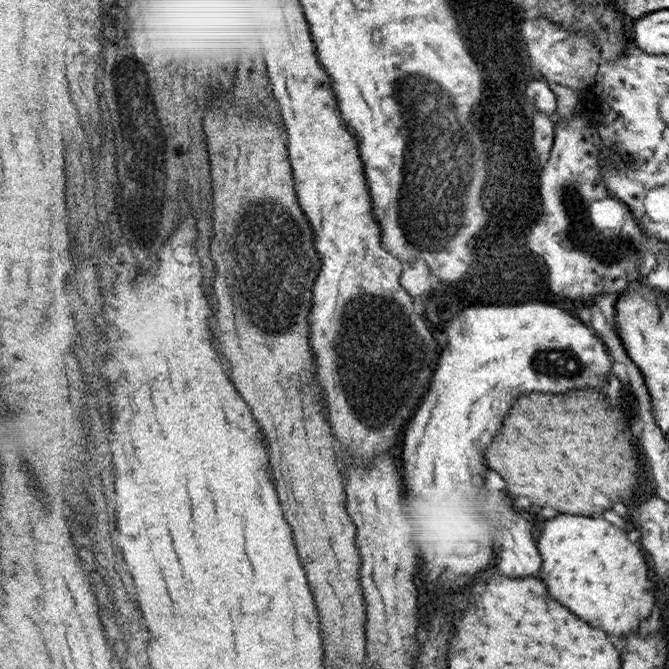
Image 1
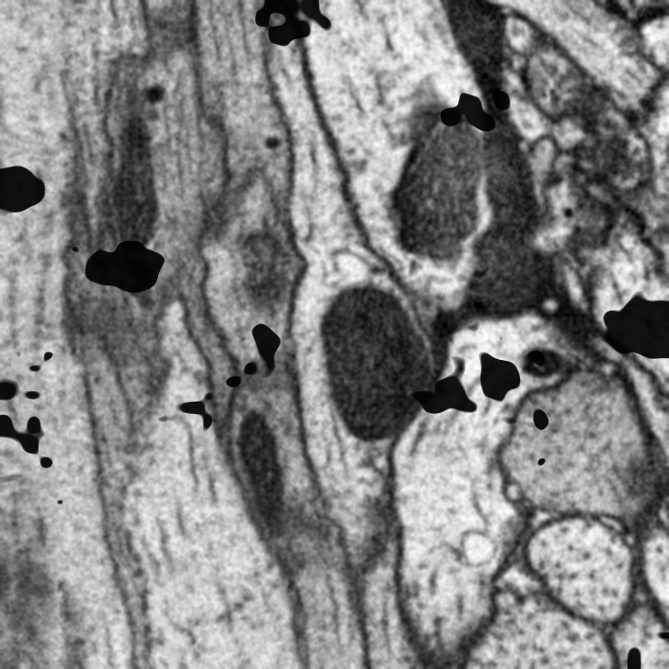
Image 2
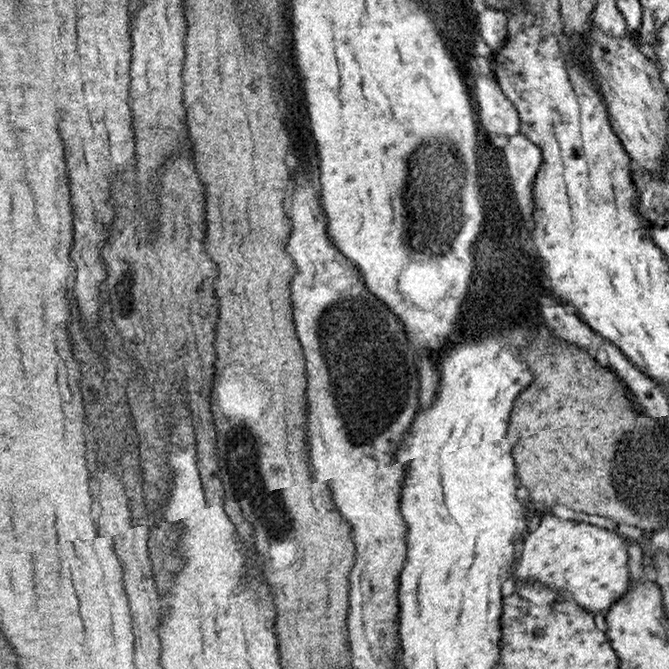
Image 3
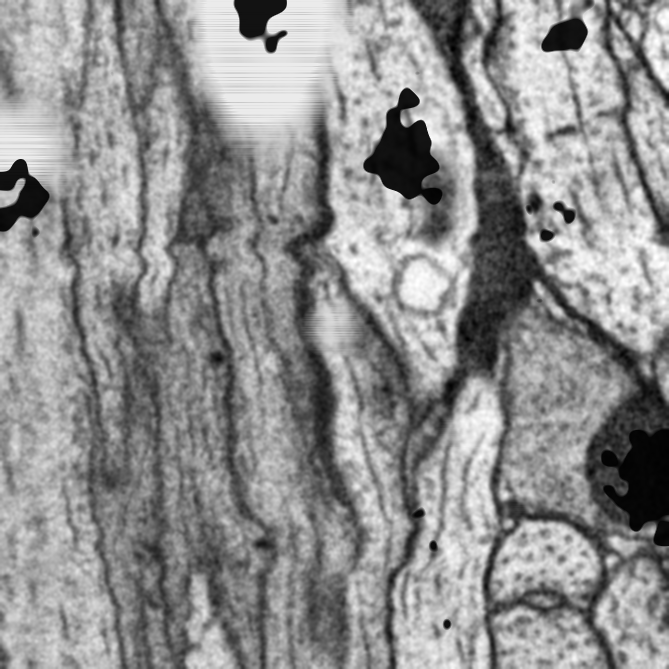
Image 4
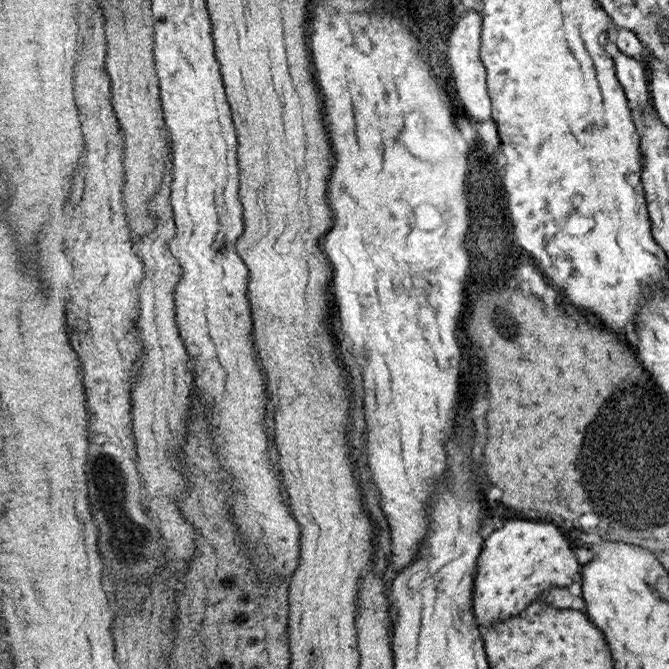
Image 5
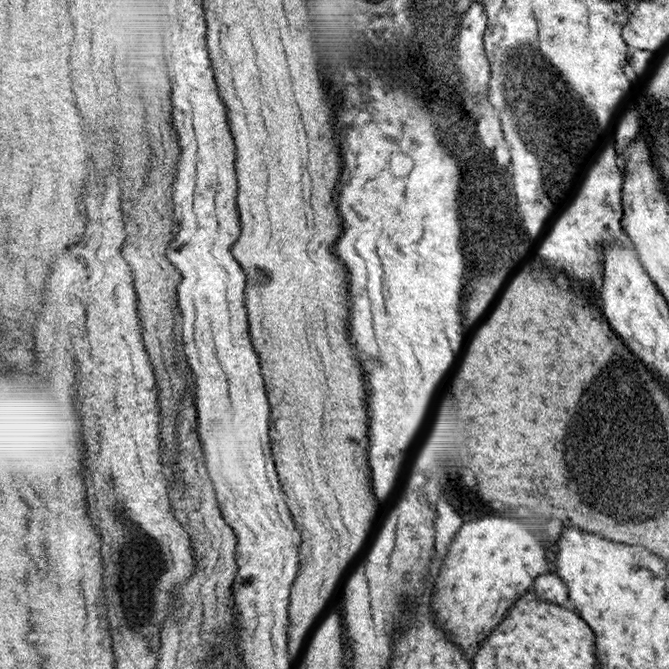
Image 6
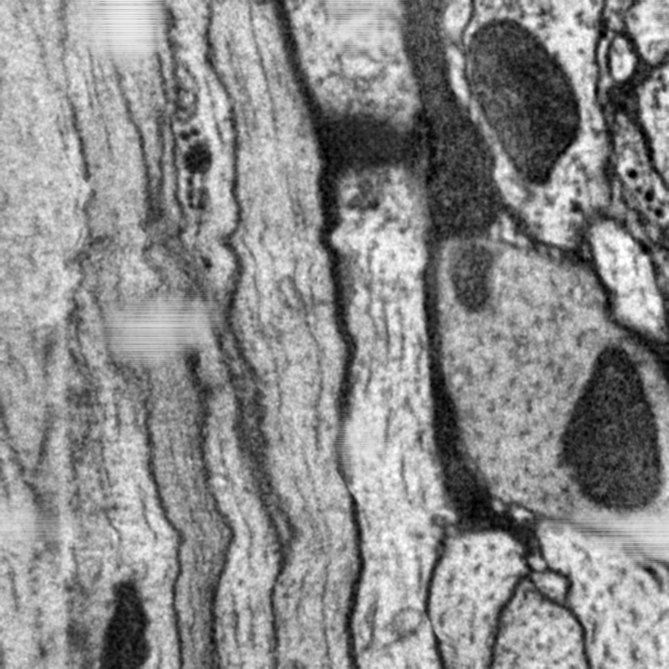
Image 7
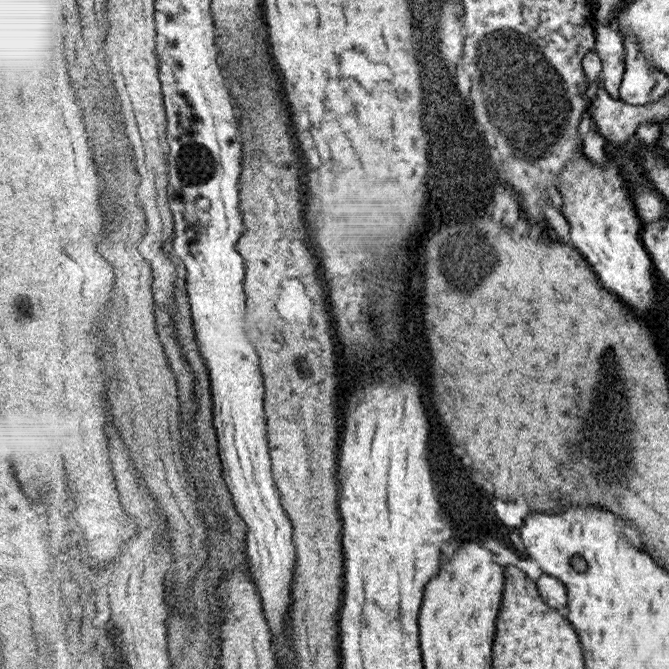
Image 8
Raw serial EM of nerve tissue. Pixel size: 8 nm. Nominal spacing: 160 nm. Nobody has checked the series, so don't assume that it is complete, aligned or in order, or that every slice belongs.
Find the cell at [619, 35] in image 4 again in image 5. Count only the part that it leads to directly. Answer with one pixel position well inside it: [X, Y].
[631, 75]

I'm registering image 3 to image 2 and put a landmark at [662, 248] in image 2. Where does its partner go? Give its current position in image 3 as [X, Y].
[655, 249]

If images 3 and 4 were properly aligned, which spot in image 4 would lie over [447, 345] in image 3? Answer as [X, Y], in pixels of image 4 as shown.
[454, 344]

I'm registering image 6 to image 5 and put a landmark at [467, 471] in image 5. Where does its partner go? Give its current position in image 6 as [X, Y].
[448, 459]

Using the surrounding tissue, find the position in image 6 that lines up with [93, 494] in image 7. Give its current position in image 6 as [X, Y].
[97, 493]

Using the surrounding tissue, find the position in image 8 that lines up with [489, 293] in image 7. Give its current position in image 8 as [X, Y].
[493, 299]

